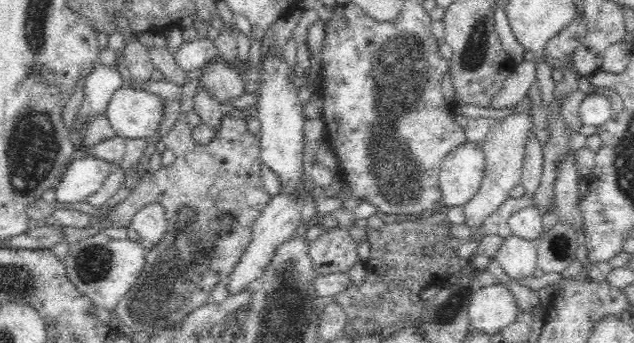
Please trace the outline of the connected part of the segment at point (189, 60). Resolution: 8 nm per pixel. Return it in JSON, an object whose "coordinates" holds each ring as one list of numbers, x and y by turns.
{"coordinates":[[208,37,184,42,175,53,174,60,184,72,202,68,204,63,217,59,217,49]]}

